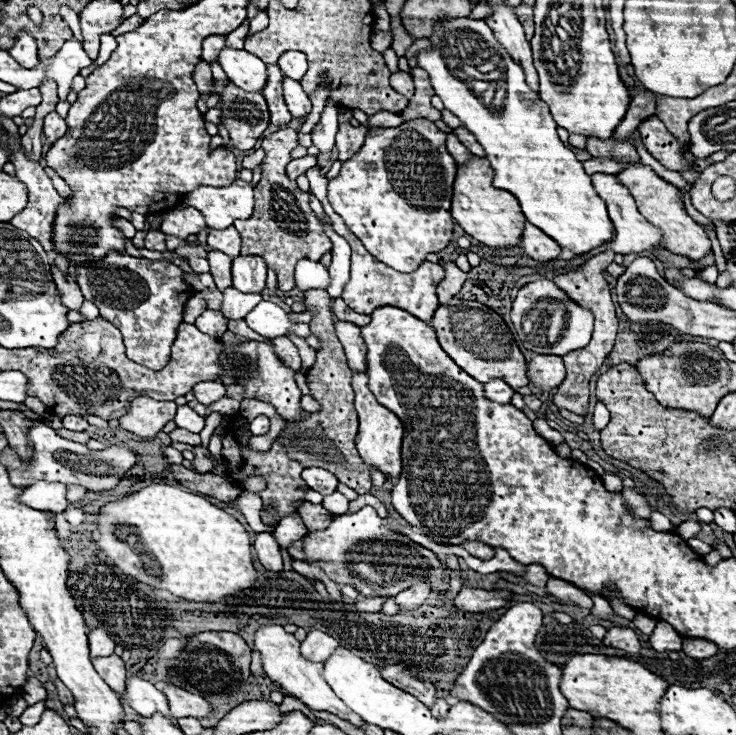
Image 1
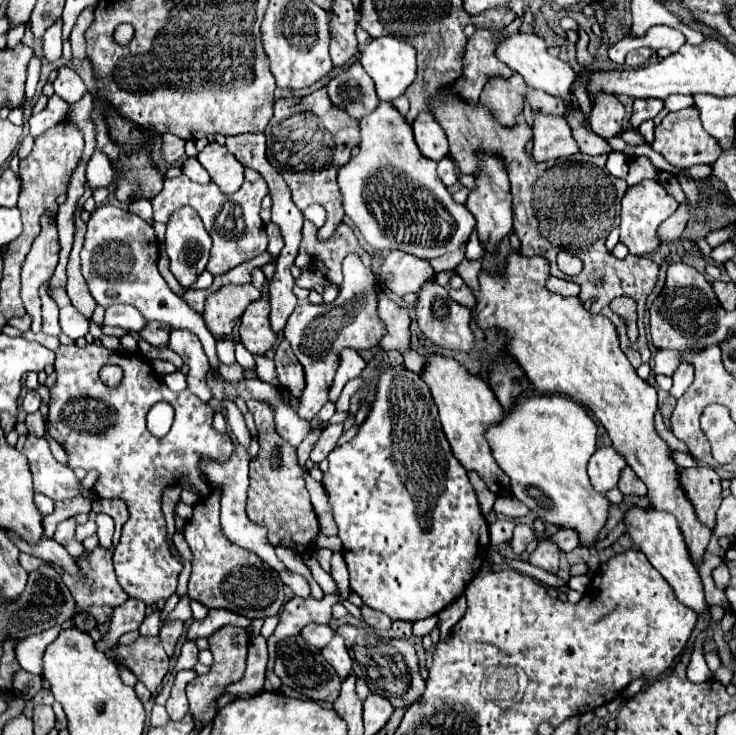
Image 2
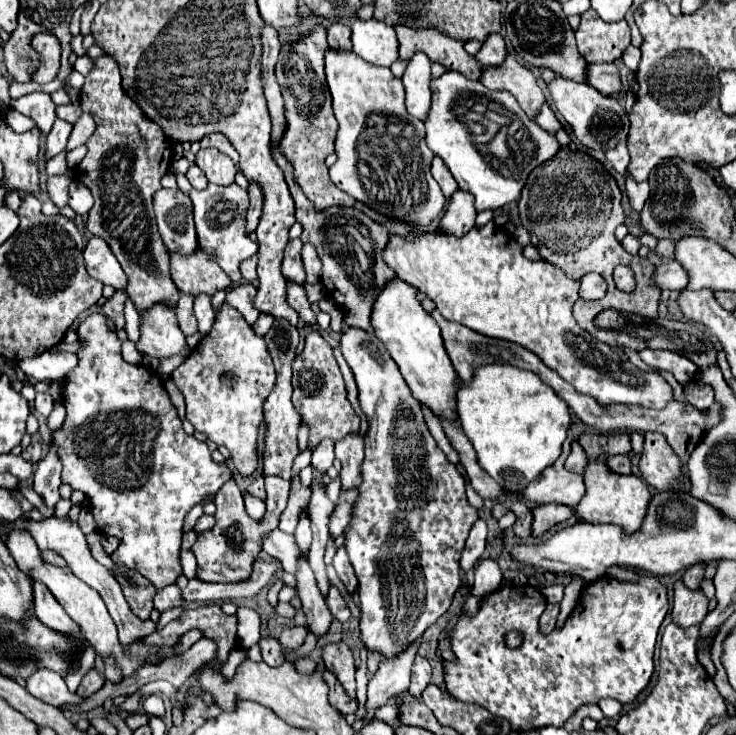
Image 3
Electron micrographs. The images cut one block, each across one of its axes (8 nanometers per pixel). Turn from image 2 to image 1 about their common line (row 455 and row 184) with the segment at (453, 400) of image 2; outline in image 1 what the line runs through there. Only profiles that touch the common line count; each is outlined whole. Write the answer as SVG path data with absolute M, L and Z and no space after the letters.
M470 158L464 164L458 164L454 196L452 196L452 216L454 220L478 242L490 248L508 248L518 246L522 236L522 226L526 222L518 200L506 192L492 186L494 172L486 158Z

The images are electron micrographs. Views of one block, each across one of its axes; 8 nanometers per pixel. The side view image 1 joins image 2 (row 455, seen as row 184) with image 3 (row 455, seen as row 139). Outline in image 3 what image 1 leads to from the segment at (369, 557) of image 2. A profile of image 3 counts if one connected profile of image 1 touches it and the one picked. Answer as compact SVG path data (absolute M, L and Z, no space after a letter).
M348 326L340 336L340 348L354 372L360 392L360 408L368 418L366 458L362 462L364 482L358 488L360 496L354 506L354 518L346 528L344 546L358 578L362 606L360 644L368 648L368 652L378 652L384 658L390 658L404 652L450 608L454 592L460 586L460 552L472 524L478 520L478 510L466 500L464 478L436 446L424 424L420 402L412 396L396 362L374 332Z

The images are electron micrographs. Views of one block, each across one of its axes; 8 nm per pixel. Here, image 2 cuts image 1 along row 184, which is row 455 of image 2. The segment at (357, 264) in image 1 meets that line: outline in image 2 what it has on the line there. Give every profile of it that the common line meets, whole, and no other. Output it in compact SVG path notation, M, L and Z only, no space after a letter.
M330 424L328 428L324 428L320 440L316 442L314 450L310 452L310 460L312 460L314 464L320 464L320 462L328 456L328 452L338 444L338 438L340 438L342 434L344 434L344 426L342 426L342 424Z

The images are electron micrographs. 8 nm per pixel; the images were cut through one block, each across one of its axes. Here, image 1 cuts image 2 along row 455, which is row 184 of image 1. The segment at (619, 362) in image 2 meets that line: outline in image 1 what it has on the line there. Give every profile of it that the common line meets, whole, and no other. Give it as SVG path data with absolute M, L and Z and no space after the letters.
M636 164L630 166L626 170L622 170L620 174L616 174L618 182L622 186L628 188L630 196L636 200L638 212L654 226L662 232L662 246L674 254L682 254L682 256L690 256L694 260L706 256L710 252L710 240L704 234L704 230L686 214L684 208L684 200L680 196L680 190L672 184L668 184L666 180L662 180L652 168Z

